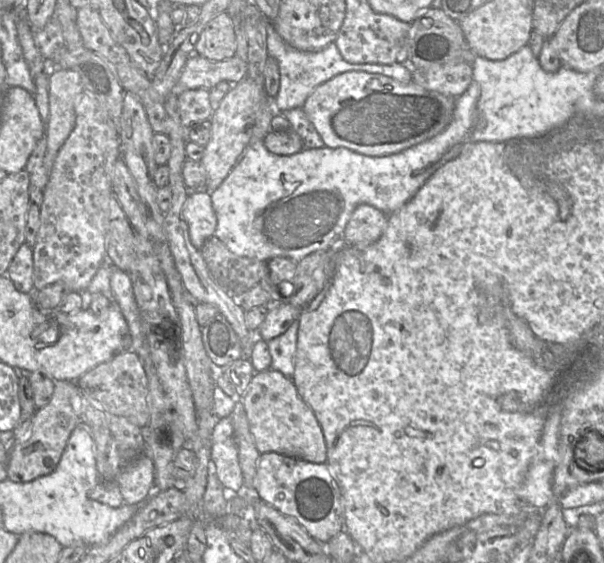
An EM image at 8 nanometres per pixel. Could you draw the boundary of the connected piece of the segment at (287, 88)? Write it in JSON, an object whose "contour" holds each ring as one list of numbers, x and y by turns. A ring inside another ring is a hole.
{"contour":[[272,22,267,27,267,48,269,56,274,57,280,71,280,87,277,96,273,99,273,107,277,112,302,108,307,97,317,86,348,71,381,74,404,84,413,82,412,68,408,64,350,63,342,57,335,43,330,43,323,49,313,52,292,48,277,33]]}

